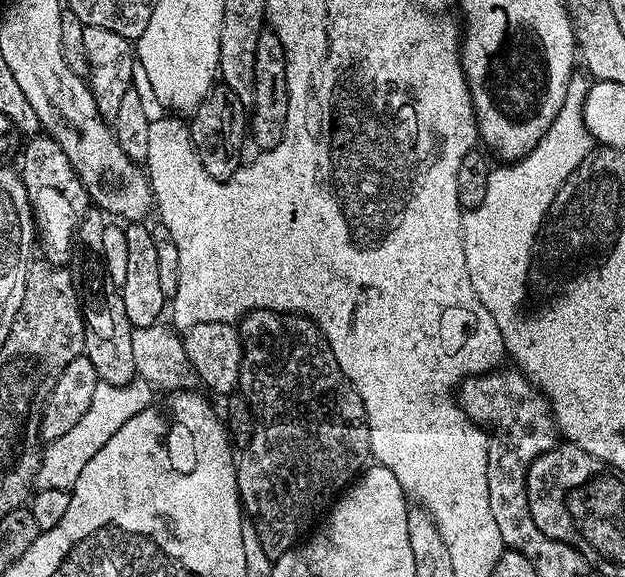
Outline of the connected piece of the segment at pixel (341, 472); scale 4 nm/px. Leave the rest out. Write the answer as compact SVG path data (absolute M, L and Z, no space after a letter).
M253 310L240 320L239 333L241 335L242 351L237 385L239 393L247 400L247 404L253 413L253 439L249 446L240 451L239 457L236 459L237 490L241 493L244 517L251 524L255 524L255 532L259 536L259 544L263 546L263 552L267 552L269 558L276 560L282 558L287 551L298 545L299 539L302 537L300 534L305 529L308 531L322 517L326 507L366 469L371 458L369 452L369 425L363 408L363 400L357 395L357 390L339 368L339 364L327 344L325 333L311 319L306 318L304 314L291 314L275 310Z

